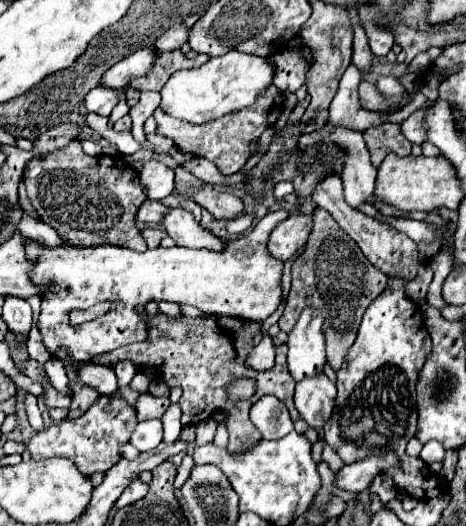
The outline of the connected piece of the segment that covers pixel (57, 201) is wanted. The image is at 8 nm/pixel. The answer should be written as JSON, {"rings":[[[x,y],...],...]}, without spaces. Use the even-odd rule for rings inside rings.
{"rings":[[[75,139],[65,149],[33,159],[33,163],[25,167],[23,181],[39,219],[57,229],[65,241],[79,247],[121,245],[137,251],[147,249],[135,227],[135,213],[139,207],[127,205],[131,193],[141,193],[141,183],[125,179],[123,159],[109,159],[109,155],[89,157],[83,153],[81,141]],[[131,183],[133,189],[129,187]]]}

